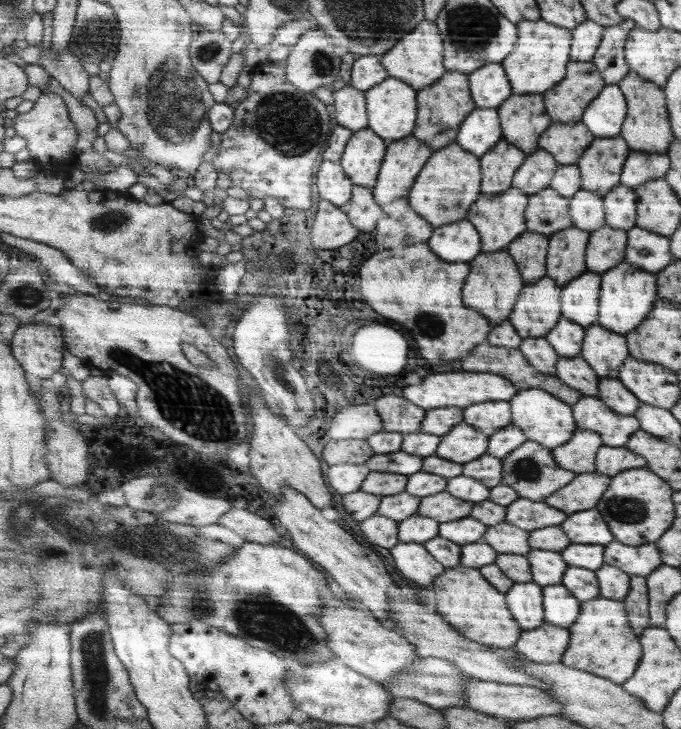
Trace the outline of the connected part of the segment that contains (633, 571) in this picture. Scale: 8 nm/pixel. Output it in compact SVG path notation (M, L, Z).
M612 541L610 546L604 546L603 558L606 565L620 567L626 574L634 576L647 576L664 564L655 543L628 546Z

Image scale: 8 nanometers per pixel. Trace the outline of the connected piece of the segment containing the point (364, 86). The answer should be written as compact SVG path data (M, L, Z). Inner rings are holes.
M370 54L358 56L351 70L351 86L366 92L373 86L380 85L389 76L381 64L381 56Z

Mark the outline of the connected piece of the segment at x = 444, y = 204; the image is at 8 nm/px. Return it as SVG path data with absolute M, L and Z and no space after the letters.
M457 144L434 151L416 177L410 194L407 195L410 198L410 206L414 206L414 210L418 210L422 218L430 218L434 226L444 226L466 218L470 206L480 198L480 166L478 156L470 154Z

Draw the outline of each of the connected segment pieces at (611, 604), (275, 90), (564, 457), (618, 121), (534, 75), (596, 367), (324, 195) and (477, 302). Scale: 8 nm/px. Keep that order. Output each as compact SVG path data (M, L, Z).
M601 596L586 601L577 622L567 630L570 634L570 642L561 660L564 666L589 671L590 674L609 679L621 686L629 681L641 662L641 644L630 629L628 614L622 601Z
M266 60L254 67L252 80L248 87L248 99L242 99L234 109L232 126L222 133L221 148L218 156L212 160L214 170L226 174L232 179L233 186L240 186L249 198L264 199L273 197L281 206L298 210L310 209L312 194L312 170L320 152L329 146L328 136L332 132L330 116L326 105L314 94L302 92L289 82L286 75L286 60Z
M582 430L574 433L574 442L553 448L554 459L558 458L558 466L566 466L566 470L574 470L578 474L594 472L594 456L596 450L602 446L602 440L592 430Z
M606 84L602 89L602 98L586 110L586 118L581 118L592 134L599 138L613 138L621 134L626 116L628 116L628 99L616 84Z
M541 18L538 21L517 22L517 30L520 36L516 48L501 65L505 67L512 83L513 94L543 94L554 88L566 74L566 67L571 60L573 32Z
M594 322L585 329L580 355L599 378L618 379L618 370L630 357L630 351L625 336Z
M323 161L315 184L320 199L338 208L346 207L347 203L352 201L353 189L356 188L338 161Z
M508 250L481 252L480 256L469 262L469 266L472 266L474 274L470 274L470 282L466 282L466 306L474 306L474 310L482 310L482 314L486 314L490 322L496 324L504 322L506 318L512 316L520 291L526 286L513 256Z

